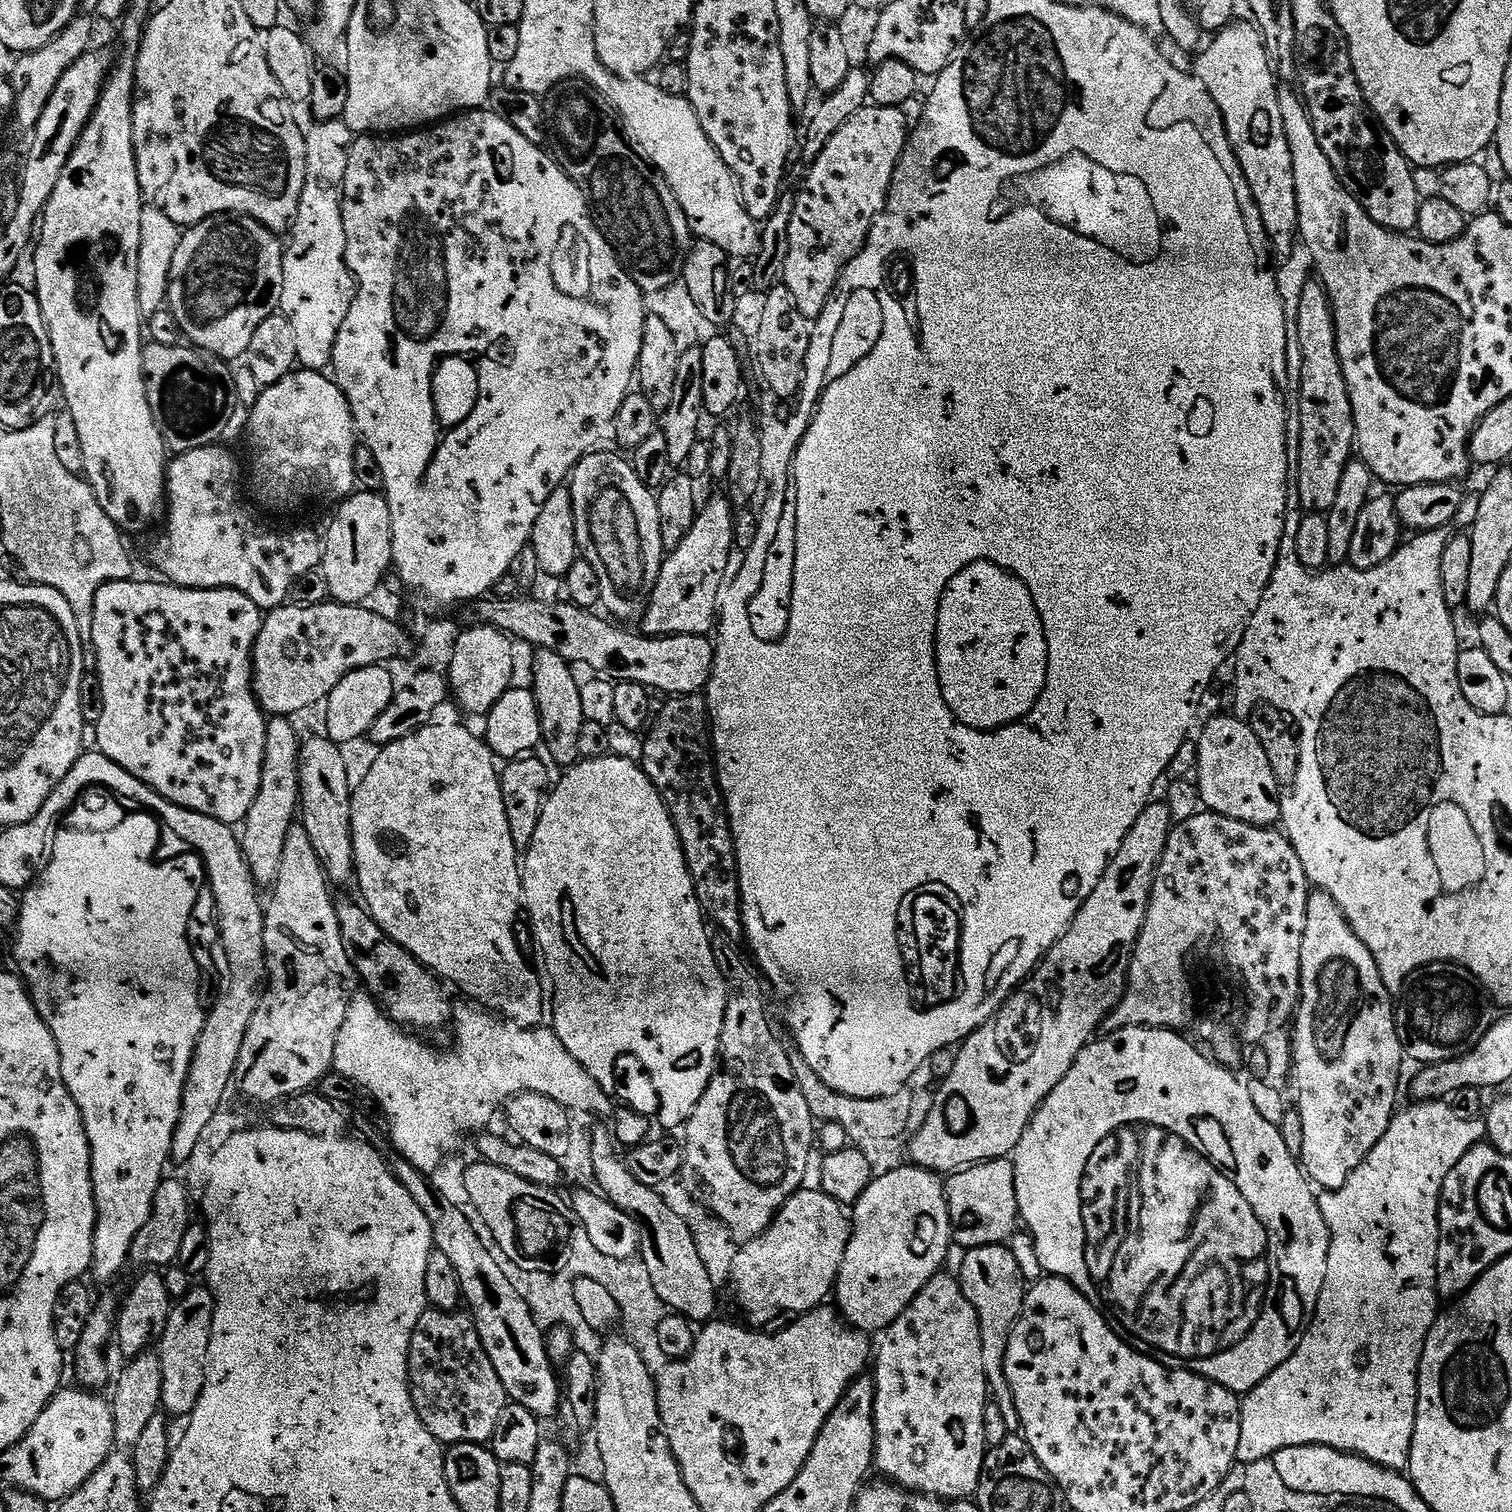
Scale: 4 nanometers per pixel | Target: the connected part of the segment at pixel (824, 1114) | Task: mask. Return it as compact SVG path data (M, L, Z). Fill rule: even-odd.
M791 1046L787 1048L787 1057L793 1067L795 1080L802 1090L802 1096L806 1104L810 1107L810 1112L815 1121L818 1122L838 1122L845 1128L849 1139L856 1144L862 1142L888 1142L896 1138L901 1139L906 1133L902 1126L906 1124L908 1110L910 1110L910 1096L908 1094L897 1094L894 1098L886 1100L858 1100L847 1093L830 1090L826 1082L822 1082L814 1070L806 1063L806 1058L802 1057L801 1051Z

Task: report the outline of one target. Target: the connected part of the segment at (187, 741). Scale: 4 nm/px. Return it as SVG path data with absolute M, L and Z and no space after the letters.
M139 578L115 580L102 586L94 598L94 672L100 677L105 703L102 718L94 725L95 747L106 758L118 762L122 770L134 774L134 778L138 778L162 798L177 804L179 808L206 814L229 826L243 825L250 814L250 806L254 806L254 798L258 798L258 790L262 786L262 762L266 754L266 726L269 721L269 717L256 700L253 688L253 652L264 622L262 609L254 602L250 602L246 594L233 588L177 588L171 582L159 583L147 584Z

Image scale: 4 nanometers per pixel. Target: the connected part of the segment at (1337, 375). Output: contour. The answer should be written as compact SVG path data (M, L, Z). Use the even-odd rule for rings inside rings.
M1312 278L1302 293L1298 309L1298 339L1302 350L1301 414L1302 438L1298 454L1298 493L1303 511L1327 514L1338 498L1342 470L1354 456L1356 427L1342 362L1336 349L1334 314L1328 291Z

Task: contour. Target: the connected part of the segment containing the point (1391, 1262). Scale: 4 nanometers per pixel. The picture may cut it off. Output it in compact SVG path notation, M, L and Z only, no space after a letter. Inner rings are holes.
M1416 1102L1413 1108L1397 1111L1392 1117L1386 1134L1370 1150L1364 1163L1346 1178L1346 1186L1335 1190L1324 1190L1319 1193L1318 1199L1322 1218L1326 1218L1326 1226L1332 1241L1330 1254L1326 1258L1326 1282L1322 1286L1322 1294L1318 1298L1316 1313L1308 1325L1306 1334L1294 1350L1294 1354L1282 1366L1271 1372L1257 1388L1243 1397L1240 1406L1240 1441L1238 1442L1239 1463L1254 1466L1259 1460L1271 1461L1278 1450L1286 1450L1290 1446L1310 1446L1321 1444L1330 1446L1339 1452L1353 1452L1355 1456L1366 1458L1383 1468L1395 1472L1404 1472L1410 1462L1410 1446L1414 1438L1414 1422L1416 1421L1416 1399L1418 1398L1418 1378L1420 1377L1420 1359L1426 1338L1434 1326L1438 1315L1436 1300L1436 1267L1438 1266L1438 1242L1440 1241L1440 1223L1438 1210L1440 1209L1440 1191L1454 1166L1458 1166L1460 1159L1465 1156L1475 1144L1485 1139L1485 1125L1479 1119L1466 1121L1454 1113L1444 1102Z

